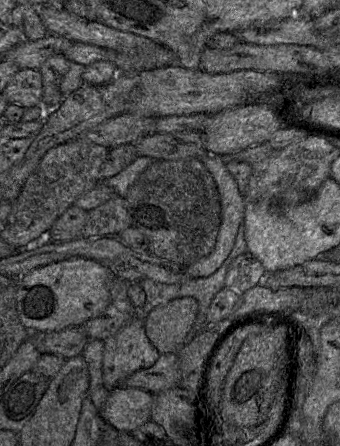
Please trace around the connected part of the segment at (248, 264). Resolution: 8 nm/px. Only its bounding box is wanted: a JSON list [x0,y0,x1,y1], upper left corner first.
[225,252,264,293]

